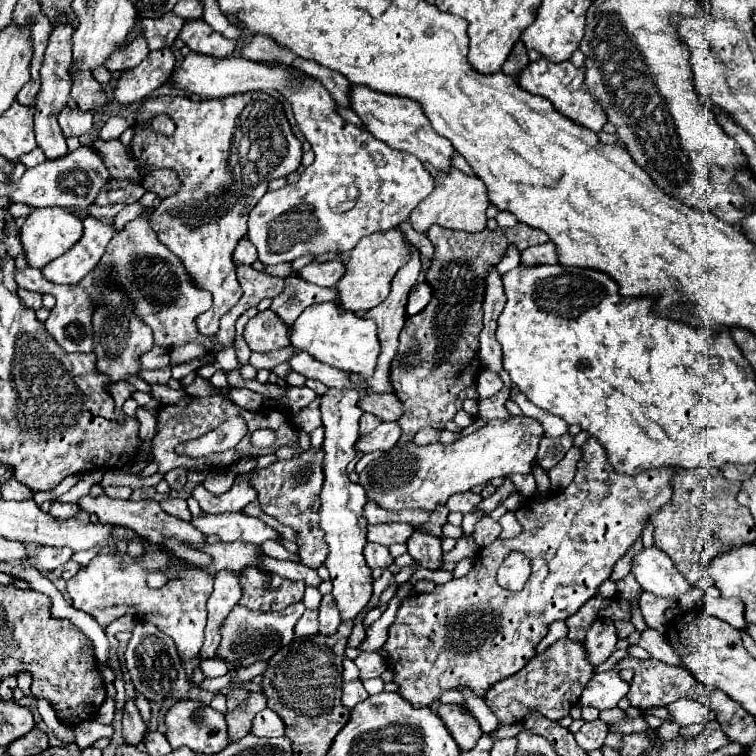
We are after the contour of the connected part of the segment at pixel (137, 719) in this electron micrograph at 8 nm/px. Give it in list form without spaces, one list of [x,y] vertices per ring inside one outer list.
[[[128,699],[124,707],[124,743],[140,745],[144,735],[146,735],[146,723],[134,705],[134,699]]]

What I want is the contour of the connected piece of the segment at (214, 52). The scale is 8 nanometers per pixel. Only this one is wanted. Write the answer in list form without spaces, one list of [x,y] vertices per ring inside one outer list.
[[[186,19],[178,37],[190,47],[192,53],[210,57],[228,57],[236,47],[236,41],[222,37],[202,19]]]

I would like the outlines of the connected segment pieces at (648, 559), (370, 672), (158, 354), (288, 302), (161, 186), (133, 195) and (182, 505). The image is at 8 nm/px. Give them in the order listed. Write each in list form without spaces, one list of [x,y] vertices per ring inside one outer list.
[[[656,547],[644,549],[640,555],[636,555],[632,573],[642,589],[666,599],[680,599],[680,595],[692,587],[686,583],[686,579],[682,579],[670,557]]]
[[[362,651],[356,659],[354,659],[356,667],[360,669],[360,679],[372,679],[372,677],[380,677],[384,673],[384,669],[388,667],[384,663],[384,659],[378,653],[366,653]]]
[[[158,345],[150,353],[146,353],[146,355],[140,357],[140,371],[144,371],[144,369],[162,369],[166,365],[168,365],[166,349],[158,347]]]
[[[292,273],[284,277],[286,289],[282,289],[282,295],[276,295],[272,299],[272,309],[282,315],[284,323],[292,327],[294,319],[310,305],[310,303],[320,303],[320,301],[336,301],[338,291],[332,287],[316,287],[314,283],[302,281],[298,273]]]
[[[156,169],[154,173],[148,173],[142,181],[142,185],[148,189],[148,191],[154,191],[158,197],[170,197],[174,193],[180,191],[180,179],[178,175],[174,175],[174,171],[170,169]]]
[[[110,179],[106,187],[102,187],[102,193],[94,201],[96,205],[112,205],[112,203],[136,203],[146,189],[140,183],[130,183],[130,181],[118,181]]]
[[[164,499],[160,505],[170,515],[176,515],[176,517],[180,517],[184,521],[190,521],[192,519],[192,513],[190,513],[190,509],[186,505],[186,499]]]

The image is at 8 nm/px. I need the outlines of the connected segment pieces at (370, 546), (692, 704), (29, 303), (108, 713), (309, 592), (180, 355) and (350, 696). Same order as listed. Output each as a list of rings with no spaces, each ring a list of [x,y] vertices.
[[[366,543],[364,547],[364,557],[366,557],[366,563],[376,569],[376,567],[388,567],[392,565],[392,555],[388,553],[386,547],[378,545],[378,543]]]
[[[678,699],[668,705],[668,711],[672,721],[678,723],[680,727],[694,725],[694,723],[708,723],[716,717],[714,711],[710,711],[700,701],[694,701],[694,699]]]
[[[18,289],[18,297],[22,299],[22,303],[34,311],[42,309],[42,295],[34,293],[34,291],[26,291],[26,289]]]
[[[106,699],[106,701],[102,703],[102,707],[100,707],[98,719],[100,719],[100,723],[110,725],[110,723],[112,723],[112,717],[114,717],[114,699]]]
[[[306,587],[304,599],[302,599],[302,603],[306,605],[306,609],[318,609],[320,601],[322,601],[322,593],[316,587]]]
[[[188,343],[188,345],[182,345],[182,347],[178,347],[178,349],[172,349],[170,357],[172,357],[172,361],[176,361],[176,363],[188,363],[188,361],[192,361],[192,359],[196,359],[196,357],[202,357],[204,353],[206,353],[206,349],[204,349],[202,345],[198,345],[198,343]]]
[[[360,679],[346,681],[344,687],[342,687],[342,703],[344,703],[344,707],[348,707],[348,709],[352,709],[354,705],[358,705],[360,701],[364,701],[364,699],[368,699],[368,697],[370,697],[370,695],[368,695],[368,691],[364,689],[364,685],[362,685]]]

